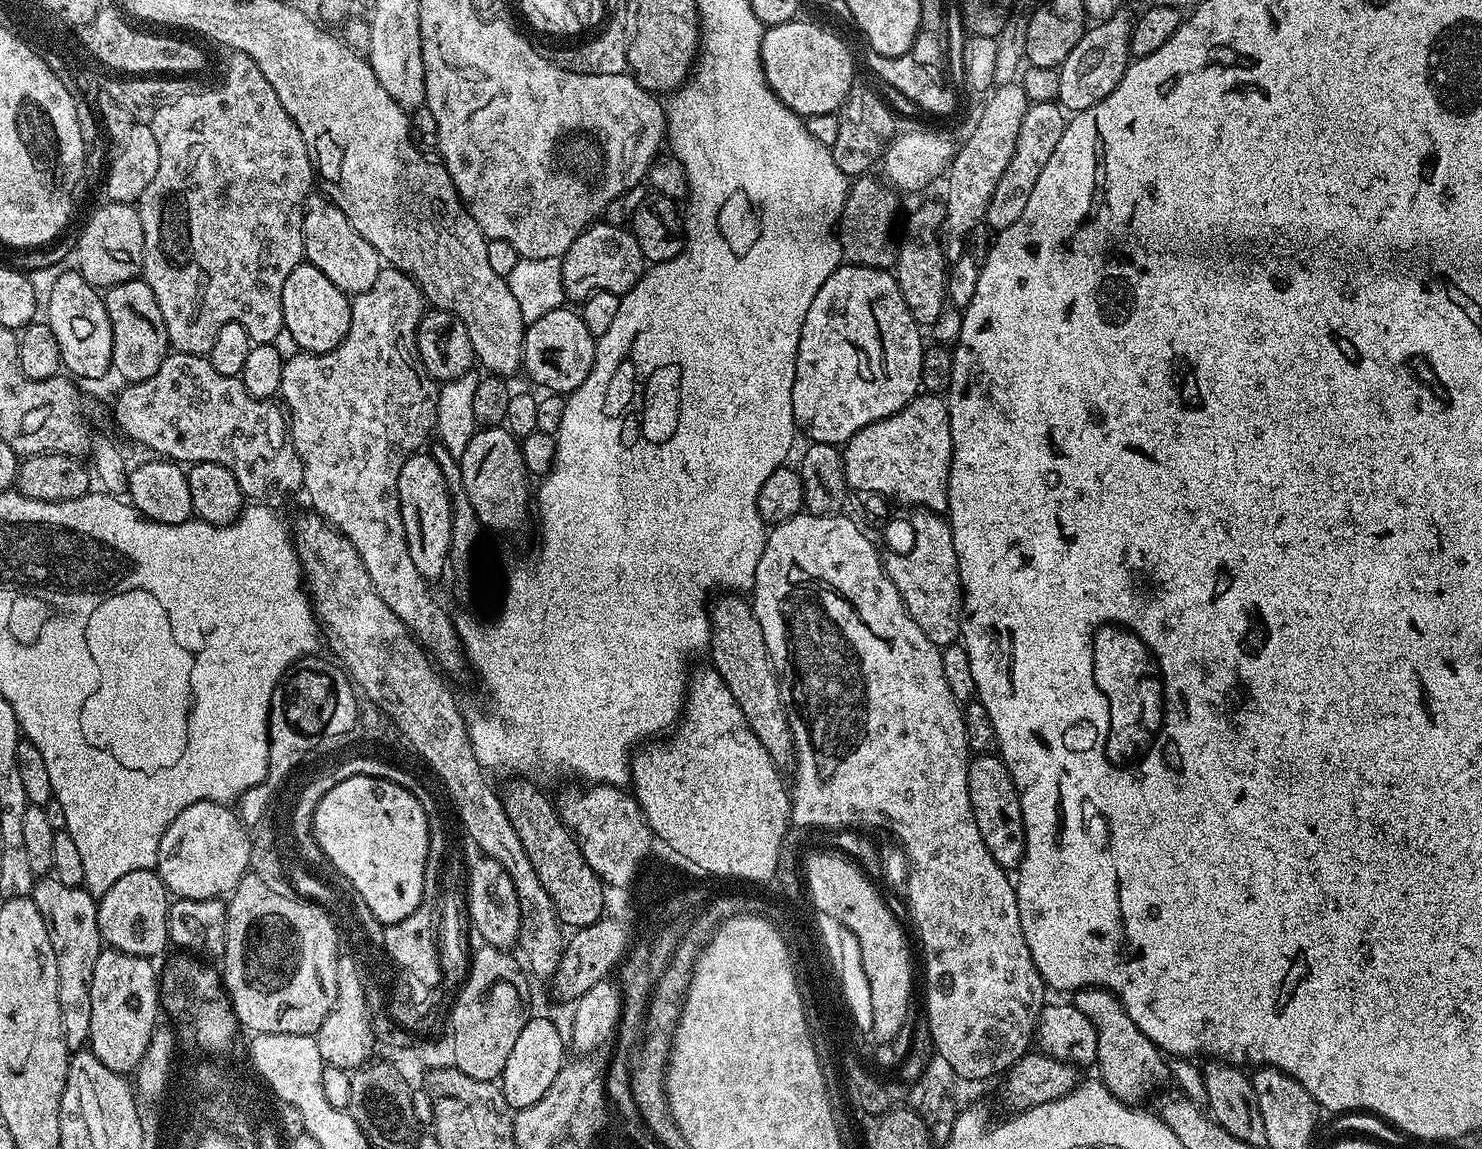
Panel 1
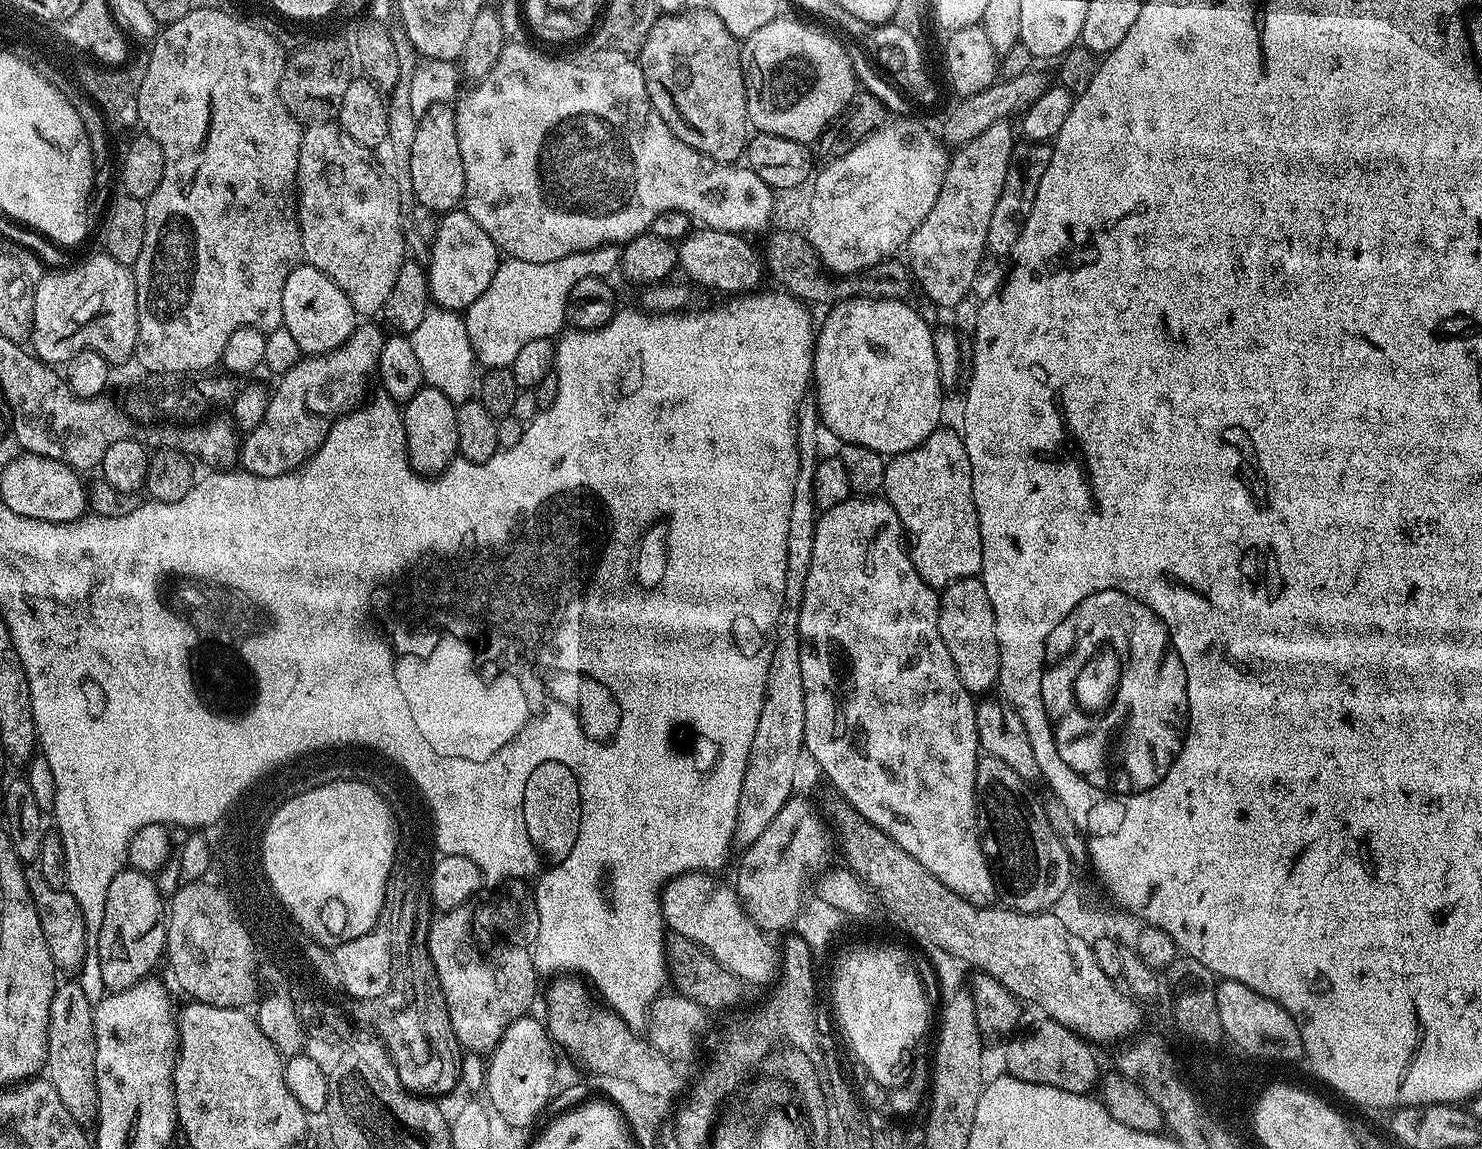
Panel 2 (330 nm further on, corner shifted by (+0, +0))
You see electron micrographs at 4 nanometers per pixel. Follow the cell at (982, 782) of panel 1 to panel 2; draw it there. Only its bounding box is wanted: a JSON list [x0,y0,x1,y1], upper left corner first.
[976,754,1074,912]

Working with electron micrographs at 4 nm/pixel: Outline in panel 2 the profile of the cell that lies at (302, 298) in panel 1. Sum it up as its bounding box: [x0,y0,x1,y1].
[282,262,358,356]

